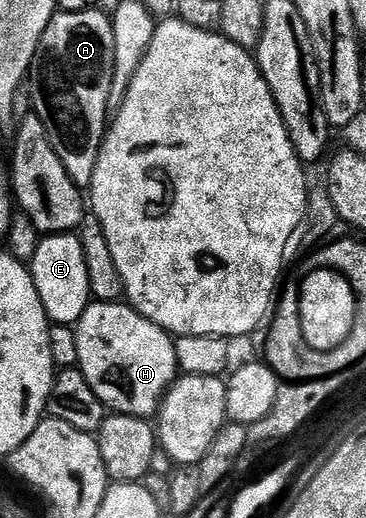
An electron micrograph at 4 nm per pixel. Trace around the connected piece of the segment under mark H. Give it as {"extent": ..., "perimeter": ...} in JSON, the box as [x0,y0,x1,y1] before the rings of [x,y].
{"extent":[74,300,180,418],"perimeter":[[[95,300],[91,303],[78,321],[74,335],[78,356],[77,368],[82,370],[84,379],[88,379],[88,387],[96,391],[96,395],[107,410],[110,413],[153,418],[162,403],[162,397],[180,373],[176,363],[174,337],[144,315],[140,315],[135,309],[131,309],[129,304],[119,303],[117,300]]]}

